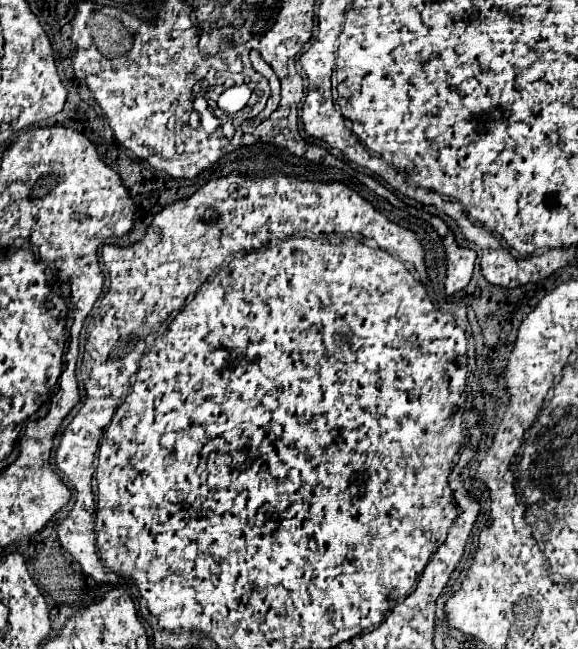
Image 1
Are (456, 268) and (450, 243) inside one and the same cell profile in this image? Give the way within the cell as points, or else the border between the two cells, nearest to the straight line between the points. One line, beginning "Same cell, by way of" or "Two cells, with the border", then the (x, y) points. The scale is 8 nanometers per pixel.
Same cell, by way of (454, 256)

